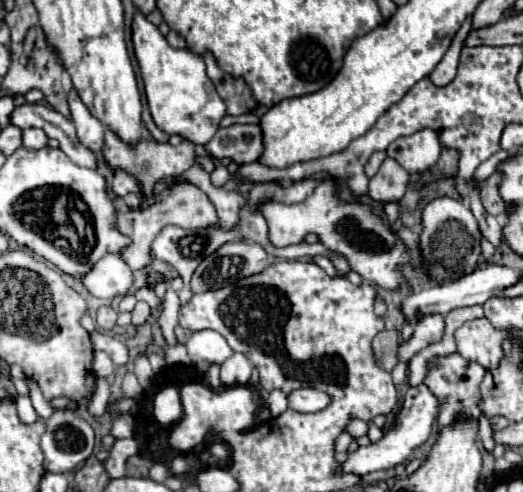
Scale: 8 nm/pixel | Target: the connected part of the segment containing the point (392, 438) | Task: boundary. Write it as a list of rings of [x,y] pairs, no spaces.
[[[421,383],[417,387],[409,387],[405,401],[403,401],[403,409],[397,413],[395,425],[377,443],[359,447],[355,453],[349,453],[347,461],[343,463],[343,471],[355,473],[355,475],[365,475],[371,471],[391,469],[399,463],[405,463],[409,459],[409,453],[413,449],[421,447],[431,437],[431,425],[435,423],[439,411],[441,411],[441,401],[431,393],[431,389],[425,383]]]

